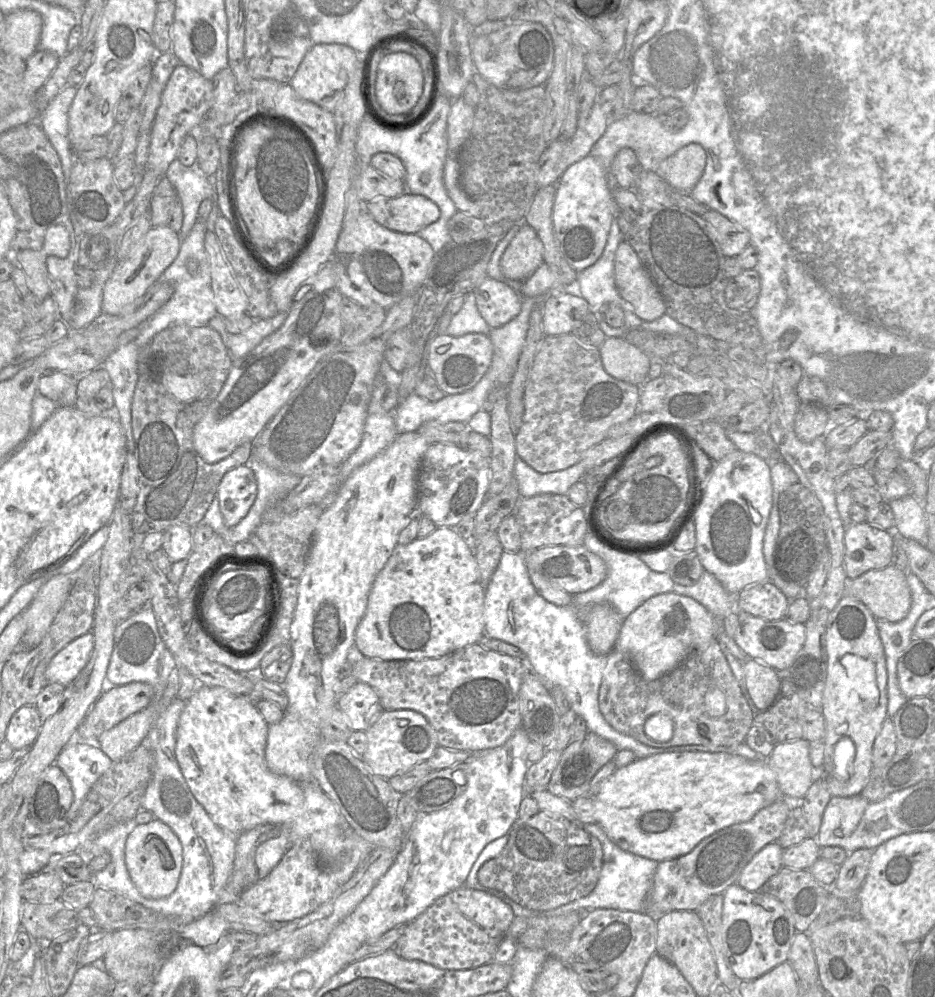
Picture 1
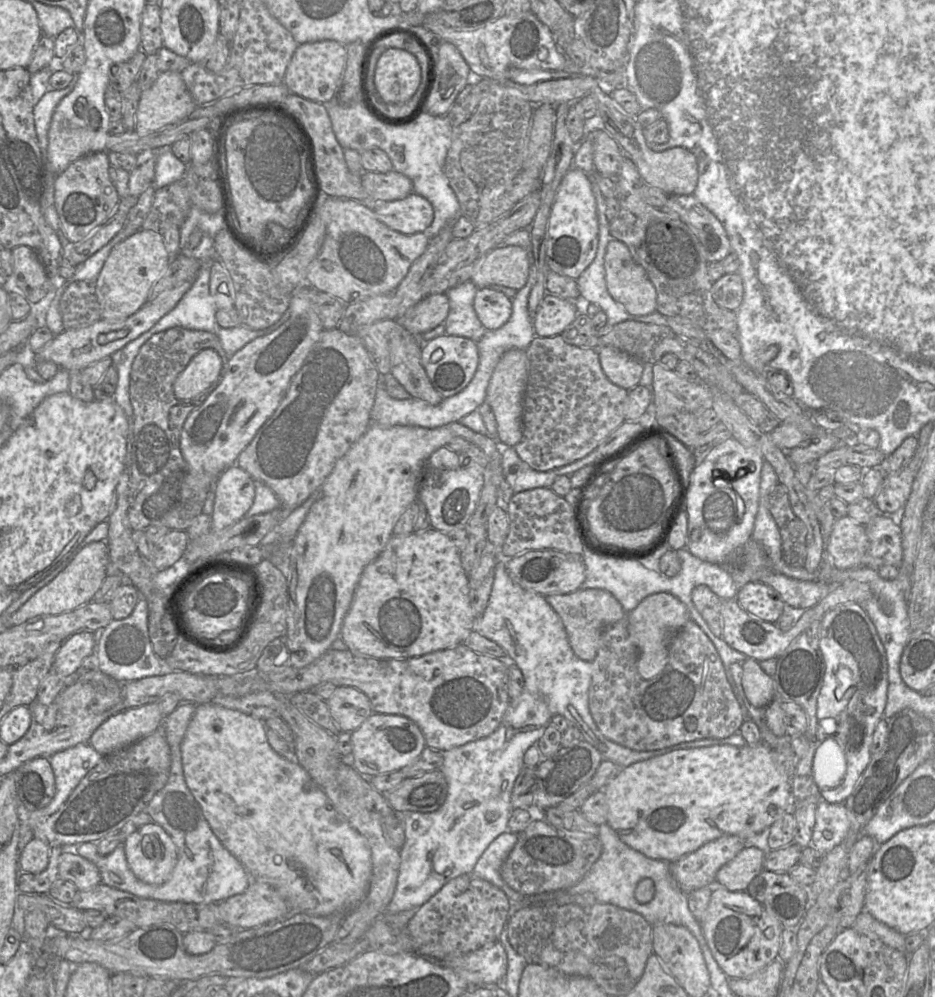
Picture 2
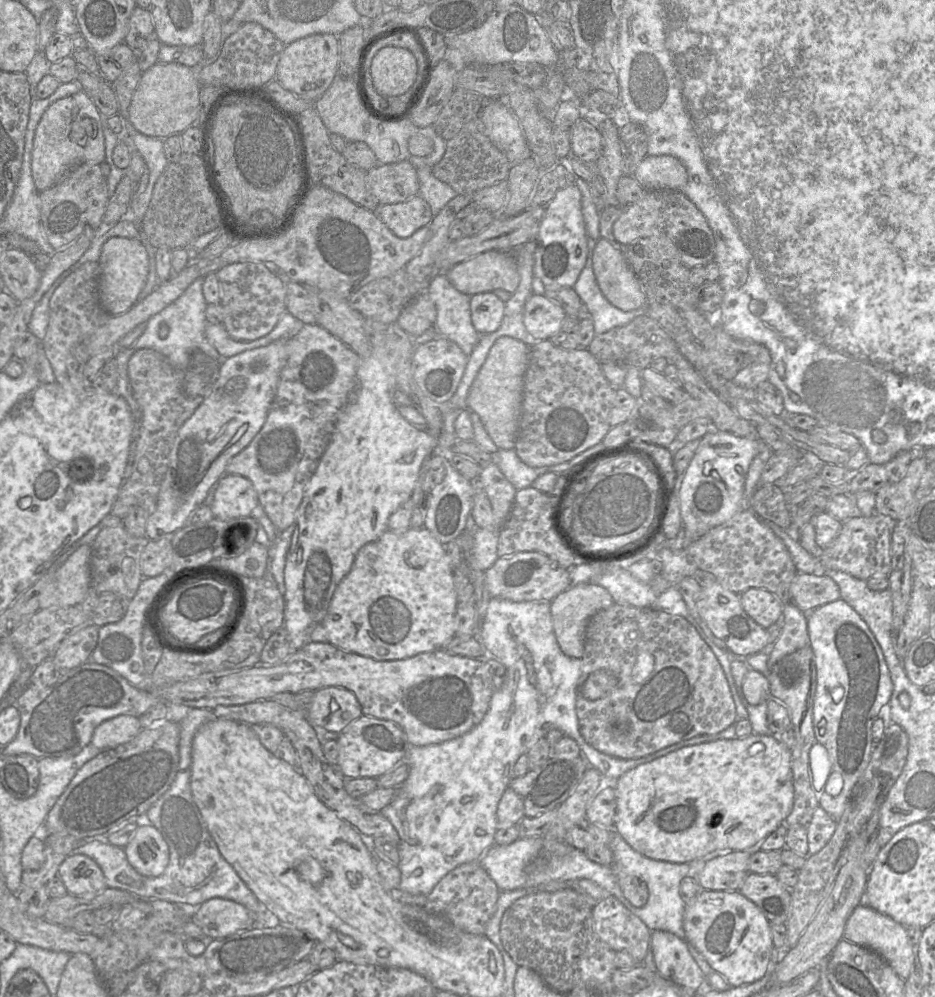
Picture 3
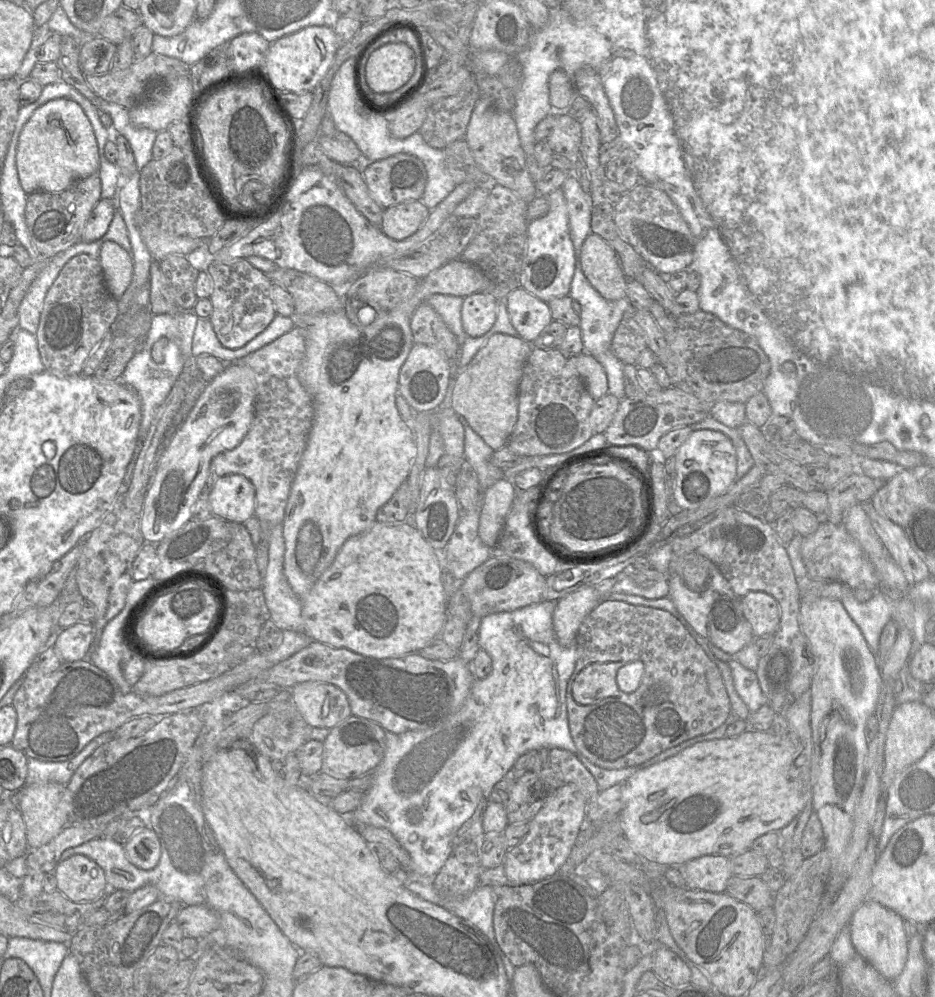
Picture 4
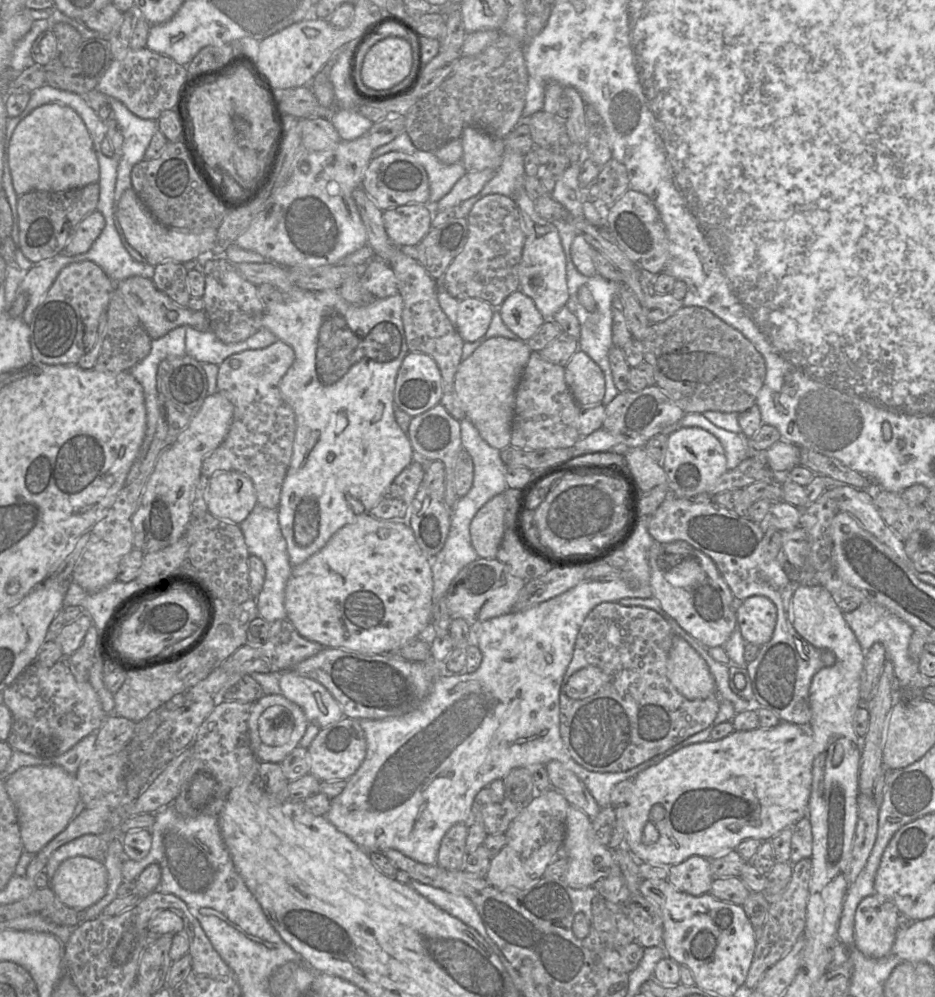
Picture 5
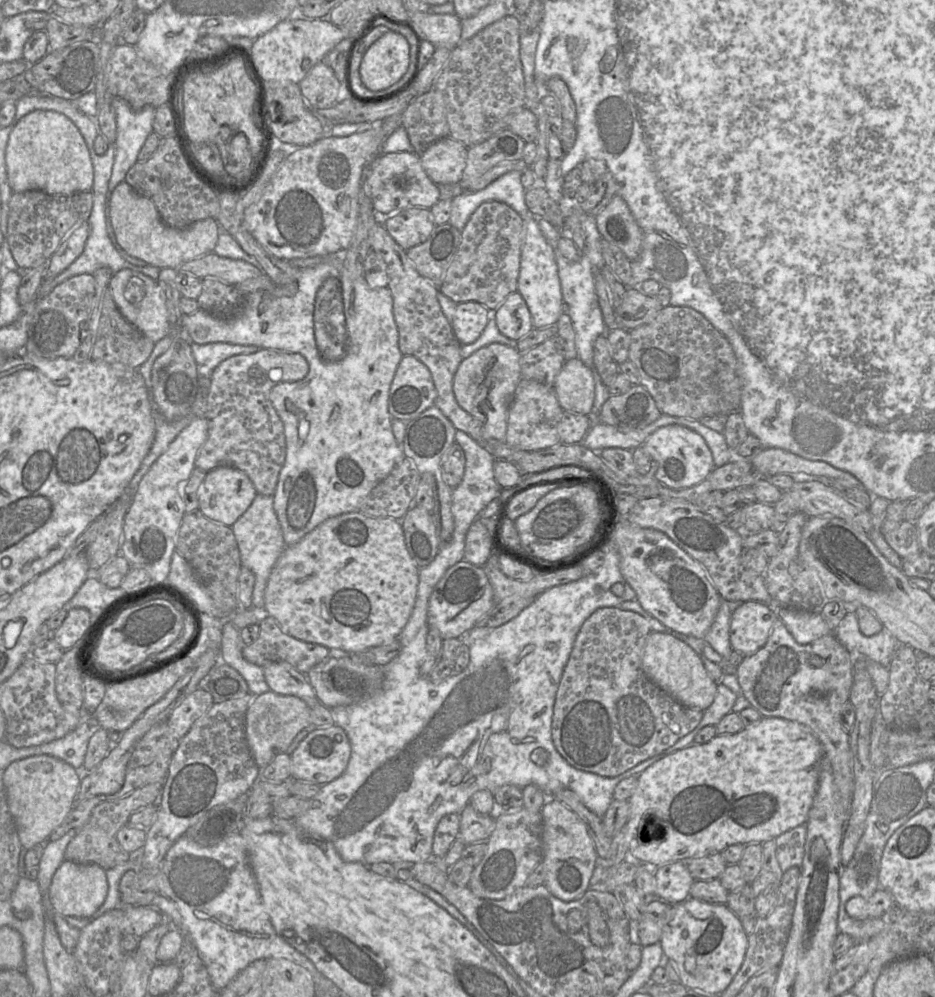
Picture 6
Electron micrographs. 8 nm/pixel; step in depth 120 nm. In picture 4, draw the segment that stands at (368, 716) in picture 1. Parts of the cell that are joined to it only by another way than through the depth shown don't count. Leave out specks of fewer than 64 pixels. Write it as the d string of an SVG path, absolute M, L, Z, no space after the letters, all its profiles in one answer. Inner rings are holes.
M307 681L287 689L312 728L331 729L352 715L346 694L335 685Z

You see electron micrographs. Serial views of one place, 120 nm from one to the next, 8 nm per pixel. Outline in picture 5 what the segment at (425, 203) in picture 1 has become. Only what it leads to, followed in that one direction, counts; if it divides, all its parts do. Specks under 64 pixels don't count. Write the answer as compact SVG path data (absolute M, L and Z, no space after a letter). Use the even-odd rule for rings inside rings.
M408 203L383 211L385 231L397 246L416 246L432 228L432 205Z

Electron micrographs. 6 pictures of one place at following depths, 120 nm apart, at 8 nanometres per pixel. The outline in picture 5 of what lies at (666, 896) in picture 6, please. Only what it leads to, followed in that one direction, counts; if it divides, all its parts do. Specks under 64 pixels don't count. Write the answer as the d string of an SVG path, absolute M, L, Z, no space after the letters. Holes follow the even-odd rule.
M691 856L668 870L667 881L677 890L693 896L709 893L713 880L710 860L701 856Z

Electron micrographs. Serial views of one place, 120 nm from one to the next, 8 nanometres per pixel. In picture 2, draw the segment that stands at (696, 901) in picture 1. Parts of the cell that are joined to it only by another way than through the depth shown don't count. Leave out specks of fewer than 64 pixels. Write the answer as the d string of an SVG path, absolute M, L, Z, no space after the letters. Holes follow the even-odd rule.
M725 835L710 841L675 862L669 862L671 873L685 893L716 882L718 870L745 847L745 840Z

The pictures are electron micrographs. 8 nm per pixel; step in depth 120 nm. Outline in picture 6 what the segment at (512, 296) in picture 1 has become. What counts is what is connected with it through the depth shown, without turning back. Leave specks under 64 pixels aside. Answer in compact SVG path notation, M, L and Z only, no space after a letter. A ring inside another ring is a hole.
M475 301L458 303L451 320L453 332L461 345L476 341L488 319L488 308Z

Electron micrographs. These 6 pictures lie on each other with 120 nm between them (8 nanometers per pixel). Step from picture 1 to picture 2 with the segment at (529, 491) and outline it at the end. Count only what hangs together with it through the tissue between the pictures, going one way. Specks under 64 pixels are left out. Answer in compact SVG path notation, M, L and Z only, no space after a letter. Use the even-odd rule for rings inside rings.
M499 445L503 474L514 493L534 488L549 488L558 476L570 476L585 466L593 465L602 456L596 448L575 462L548 471L536 471L525 463L513 447Z

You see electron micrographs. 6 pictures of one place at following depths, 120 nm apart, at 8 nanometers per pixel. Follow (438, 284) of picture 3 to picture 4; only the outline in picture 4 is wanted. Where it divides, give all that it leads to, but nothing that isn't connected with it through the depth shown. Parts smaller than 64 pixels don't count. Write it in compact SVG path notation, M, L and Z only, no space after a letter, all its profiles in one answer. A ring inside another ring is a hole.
M432 294L425 302L440 315L449 329L454 333L462 347L468 337L462 325L461 310L464 298L448 294Z

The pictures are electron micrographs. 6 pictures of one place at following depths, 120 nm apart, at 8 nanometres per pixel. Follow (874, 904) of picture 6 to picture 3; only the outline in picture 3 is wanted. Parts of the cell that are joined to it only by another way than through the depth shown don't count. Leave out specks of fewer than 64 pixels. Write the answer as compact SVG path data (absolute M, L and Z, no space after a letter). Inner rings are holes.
M862 903L849 916L843 938L881 955L897 975L906 980L915 968L915 946L907 939L906 927Z

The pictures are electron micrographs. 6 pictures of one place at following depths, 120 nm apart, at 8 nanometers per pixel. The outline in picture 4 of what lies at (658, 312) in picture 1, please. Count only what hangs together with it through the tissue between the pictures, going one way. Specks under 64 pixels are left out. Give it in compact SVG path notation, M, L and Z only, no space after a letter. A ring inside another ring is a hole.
M593 232L581 247L582 270L592 286L607 300L626 297L627 277L614 249Z

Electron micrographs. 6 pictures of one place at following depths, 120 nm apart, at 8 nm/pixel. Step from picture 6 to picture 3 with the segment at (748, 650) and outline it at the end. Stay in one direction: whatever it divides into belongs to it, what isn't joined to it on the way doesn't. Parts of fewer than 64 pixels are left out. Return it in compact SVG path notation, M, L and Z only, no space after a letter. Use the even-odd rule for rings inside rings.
M747 589L740 594L740 602L745 613L765 629L781 621L783 604L775 594L765 589Z

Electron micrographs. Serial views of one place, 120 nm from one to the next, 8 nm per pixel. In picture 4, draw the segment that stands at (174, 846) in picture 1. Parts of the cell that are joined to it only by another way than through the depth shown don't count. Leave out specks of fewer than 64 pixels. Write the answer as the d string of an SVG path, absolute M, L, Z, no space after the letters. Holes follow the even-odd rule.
M151 827L133 834L123 846L128 860L139 869L152 870L160 860L160 841Z

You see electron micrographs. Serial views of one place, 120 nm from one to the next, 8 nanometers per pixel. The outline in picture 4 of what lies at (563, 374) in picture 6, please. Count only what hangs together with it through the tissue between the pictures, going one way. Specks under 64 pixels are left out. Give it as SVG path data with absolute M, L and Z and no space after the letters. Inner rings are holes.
M582 351L572 357L572 363L579 372L589 394L595 400L608 393L607 374L594 356Z

